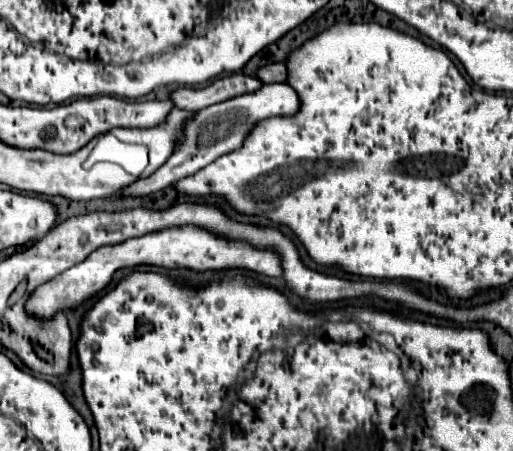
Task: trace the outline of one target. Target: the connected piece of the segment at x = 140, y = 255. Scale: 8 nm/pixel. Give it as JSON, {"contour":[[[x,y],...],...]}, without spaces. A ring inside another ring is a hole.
{"contour":[[[184,224],[176,228],[162,228],[160,232],[150,232],[148,236],[140,236],[136,240],[126,240],[124,244],[98,248],[88,256],[88,260],[82,260],[80,264],[74,264],[60,276],[52,278],[50,282],[38,286],[28,300],[28,312],[36,314],[38,318],[52,316],[56,310],[74,308],[82,300],[90,298],[98,290],[102,290],[110,280],[114,270],[126,268],[126,266],[138,266],[138,264],[154,264],[164,268],[194,268],[194,270],[226,270],[226,268],[242,268],[260,272],[266,276],[282,276],[282,258],[274,248],[258,250],[246,240],[230,240],[222,234],[208,232],[208,228],[200,228],[194,224]]]}

